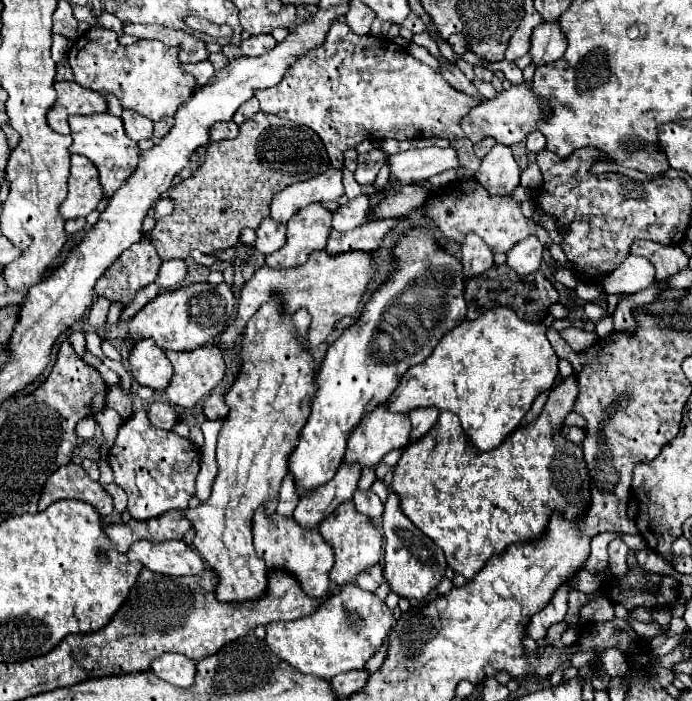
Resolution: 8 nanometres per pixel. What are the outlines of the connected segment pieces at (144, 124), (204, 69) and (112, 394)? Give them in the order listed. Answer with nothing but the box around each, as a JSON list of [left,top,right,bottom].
[[121,109,153,141],[181,61,215,85],[107,383,133,419]]

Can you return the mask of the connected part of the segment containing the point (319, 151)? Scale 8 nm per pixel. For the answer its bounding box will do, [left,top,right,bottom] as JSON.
[149,111,329,259]

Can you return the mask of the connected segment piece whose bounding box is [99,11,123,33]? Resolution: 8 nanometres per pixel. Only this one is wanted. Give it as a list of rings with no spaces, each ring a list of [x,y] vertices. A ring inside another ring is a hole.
[[[103,11],[103,15],[99,17],[99,21],[101,21],[101,25],[105,27],[109,27],[109,29],[113,29],[115,33],[121,33],[121,27],[123,27],[123,23],[113,15],[113,13],[107,13],[107,11]]]

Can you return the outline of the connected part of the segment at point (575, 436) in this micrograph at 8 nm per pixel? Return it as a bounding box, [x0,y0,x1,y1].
[561,423,585,445]

